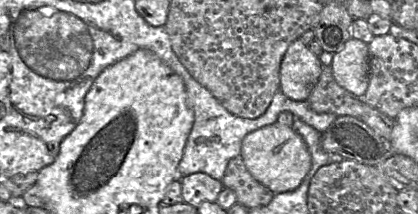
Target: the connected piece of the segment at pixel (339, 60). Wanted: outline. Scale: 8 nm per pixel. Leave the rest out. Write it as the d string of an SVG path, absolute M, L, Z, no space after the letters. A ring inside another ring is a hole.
M350 38L330 65L335 81L357 97L363 97L368 88L368 53L367 43Z

